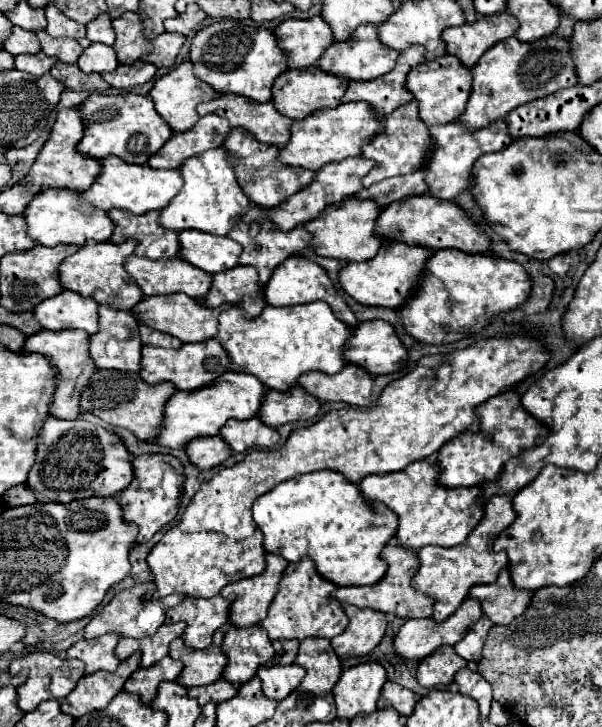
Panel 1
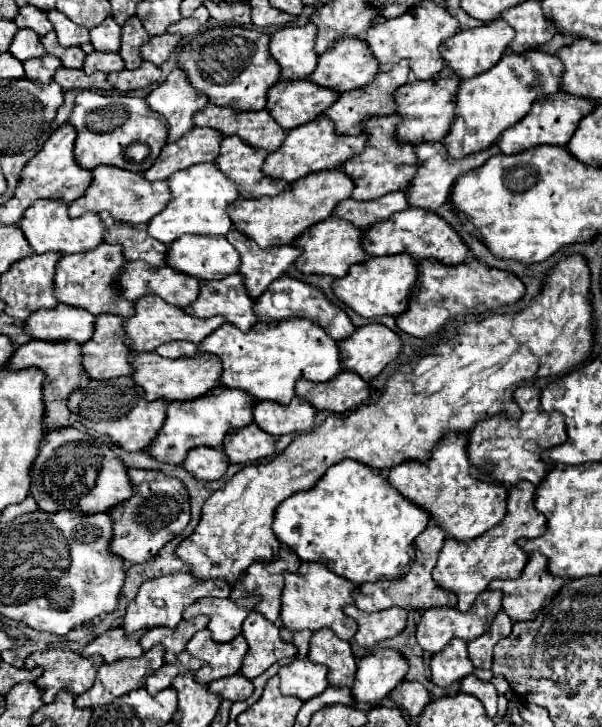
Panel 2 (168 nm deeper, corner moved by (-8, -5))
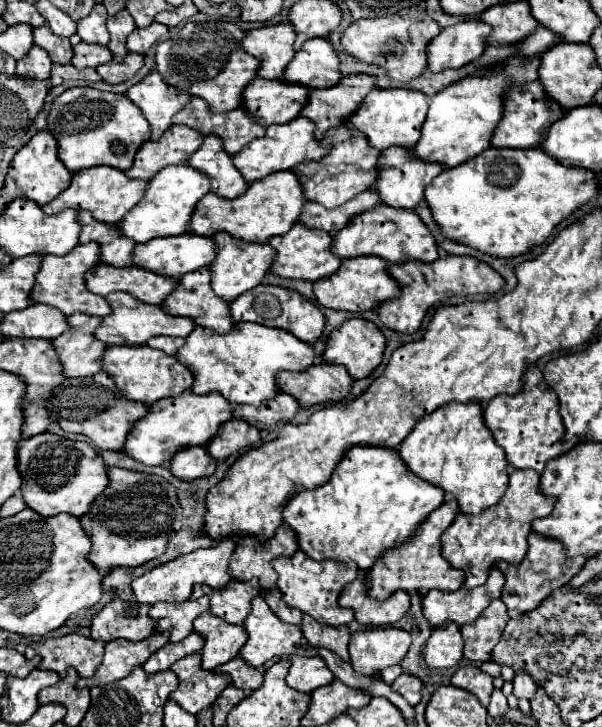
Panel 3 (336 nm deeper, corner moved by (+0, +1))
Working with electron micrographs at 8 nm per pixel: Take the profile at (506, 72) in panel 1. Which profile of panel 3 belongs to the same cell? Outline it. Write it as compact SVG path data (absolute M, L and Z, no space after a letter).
M512 58L502 68L490 68L480 74L466 76L438 92L430 100L430 110L422 124L422 136L416 146L412 146L412 152L416 152L420 160L458 166L464 160L470 160L472 156L486 150L490 146L492 132L504 112L504 90L510 84L538 80L538 66L538 58Z

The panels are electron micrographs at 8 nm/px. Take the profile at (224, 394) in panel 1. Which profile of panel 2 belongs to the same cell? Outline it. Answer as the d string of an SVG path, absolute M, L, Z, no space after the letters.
M216 386L206 396L200 396L196 400L188 402L168 402L168 416L158 432L158 436L148 446L148 452L168 464L182 464L188 450L196 446L210 446L220 448L226 432L230 428L244 428L252 424L252 406L256 404L256 398L248 398L244 390L232 390L226 386Z

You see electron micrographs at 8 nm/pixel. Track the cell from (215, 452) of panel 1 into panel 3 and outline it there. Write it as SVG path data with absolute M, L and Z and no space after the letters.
M204 446L184 448L170 462L170 472L184 482L212 476L214 470L216 470L216 460L206 452Z

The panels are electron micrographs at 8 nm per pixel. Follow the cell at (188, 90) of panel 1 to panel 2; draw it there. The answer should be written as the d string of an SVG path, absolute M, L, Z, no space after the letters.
M174 68L170 76L146 96L146 102L168 120L168 142L176 142L194 128L192 118L208 104L208 96L200 94L188 82L188 74L184 74L184 70Z

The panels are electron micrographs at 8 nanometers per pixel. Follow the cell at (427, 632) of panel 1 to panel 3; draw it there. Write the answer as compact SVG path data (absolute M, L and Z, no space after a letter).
M492 568L488 580L480 588L458 588L456 592L432 590L424 596L424 616L436 628L448 620L458 626L472 624L482 610L496 598L500 598L504 586L504 574L498 568Z

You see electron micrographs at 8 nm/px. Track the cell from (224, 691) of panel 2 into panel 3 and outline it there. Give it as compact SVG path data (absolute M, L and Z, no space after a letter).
M236 656L236 658L232 658L230 662L218 666L216 670L218 670L218 672L228 672L228 674L232 676L232 684L234 684L236 688L242 688L244 692L252 692L252 690L260 688L262 682L264 682L262 670L248 666L240 656Z

